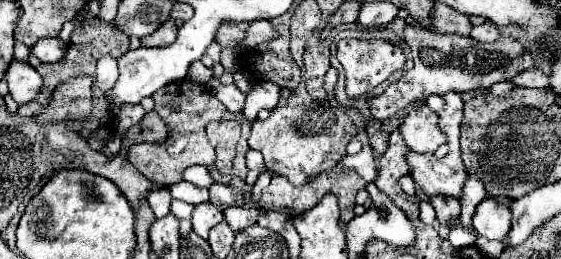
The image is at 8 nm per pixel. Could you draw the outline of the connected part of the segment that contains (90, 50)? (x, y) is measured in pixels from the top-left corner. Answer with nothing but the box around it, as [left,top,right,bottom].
[18,17,128,117]

